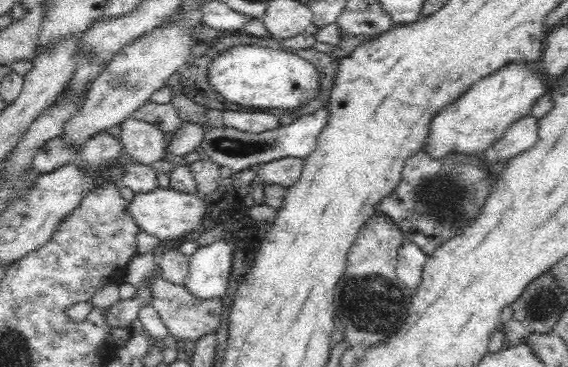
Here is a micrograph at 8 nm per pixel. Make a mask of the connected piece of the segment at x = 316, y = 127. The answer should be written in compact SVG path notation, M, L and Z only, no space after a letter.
M326 102L317 111L299 116L291 124L281 126L273 131L249 133L227 126L209 127L204 132L203 141L199 146L213 162L219 164L220 167L230 167L235 172L243 171L251 165L273 162L274 159L306 158L311 155L312 151L315 151L319 134L328 122L329 115Z

